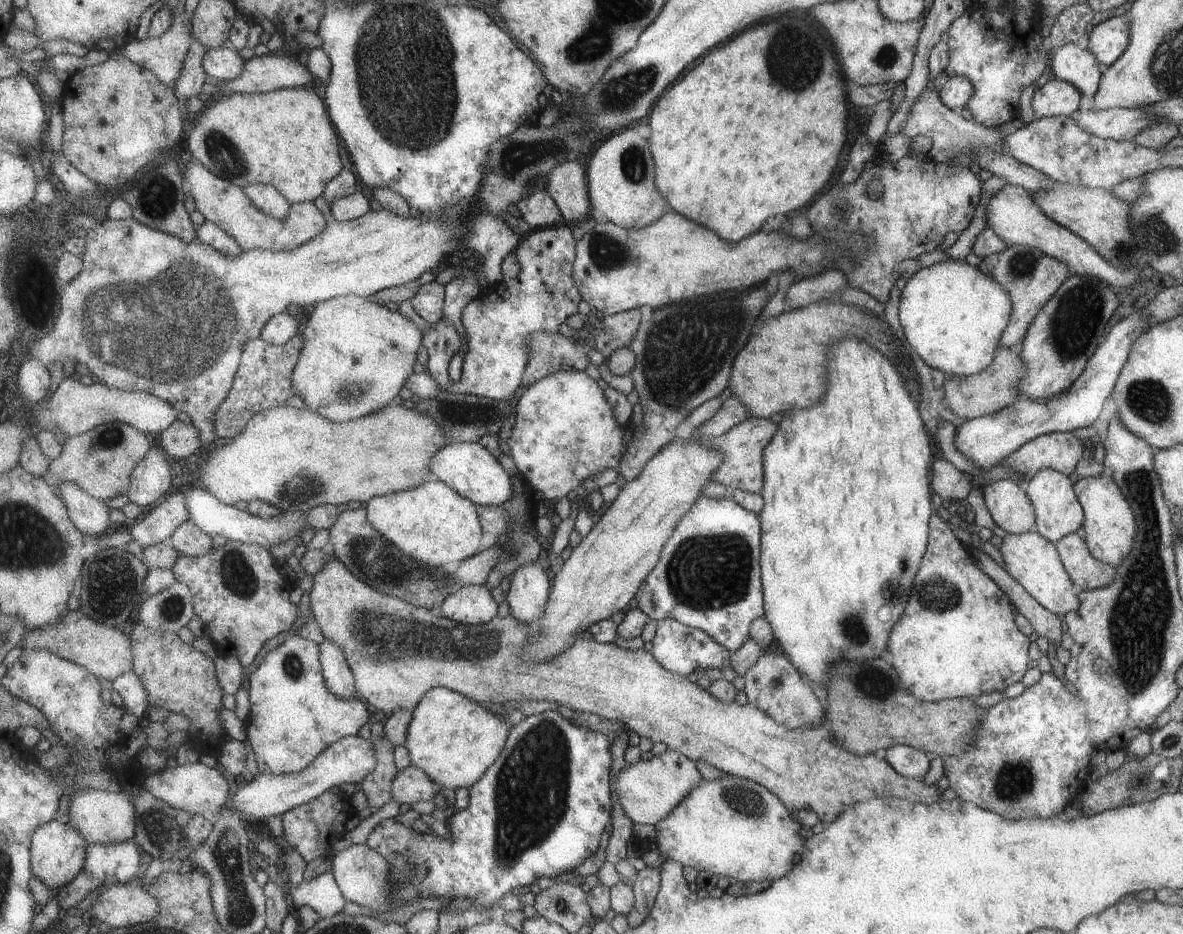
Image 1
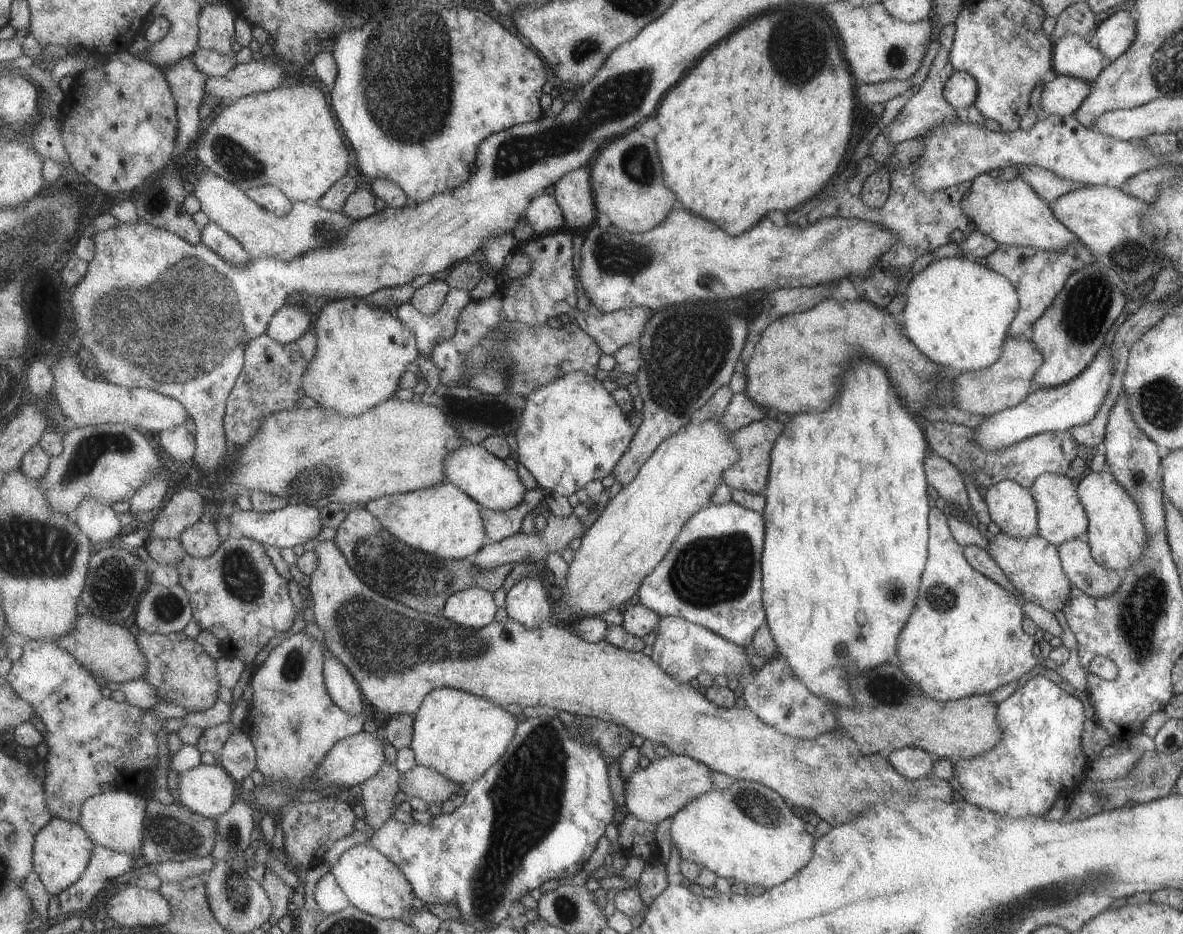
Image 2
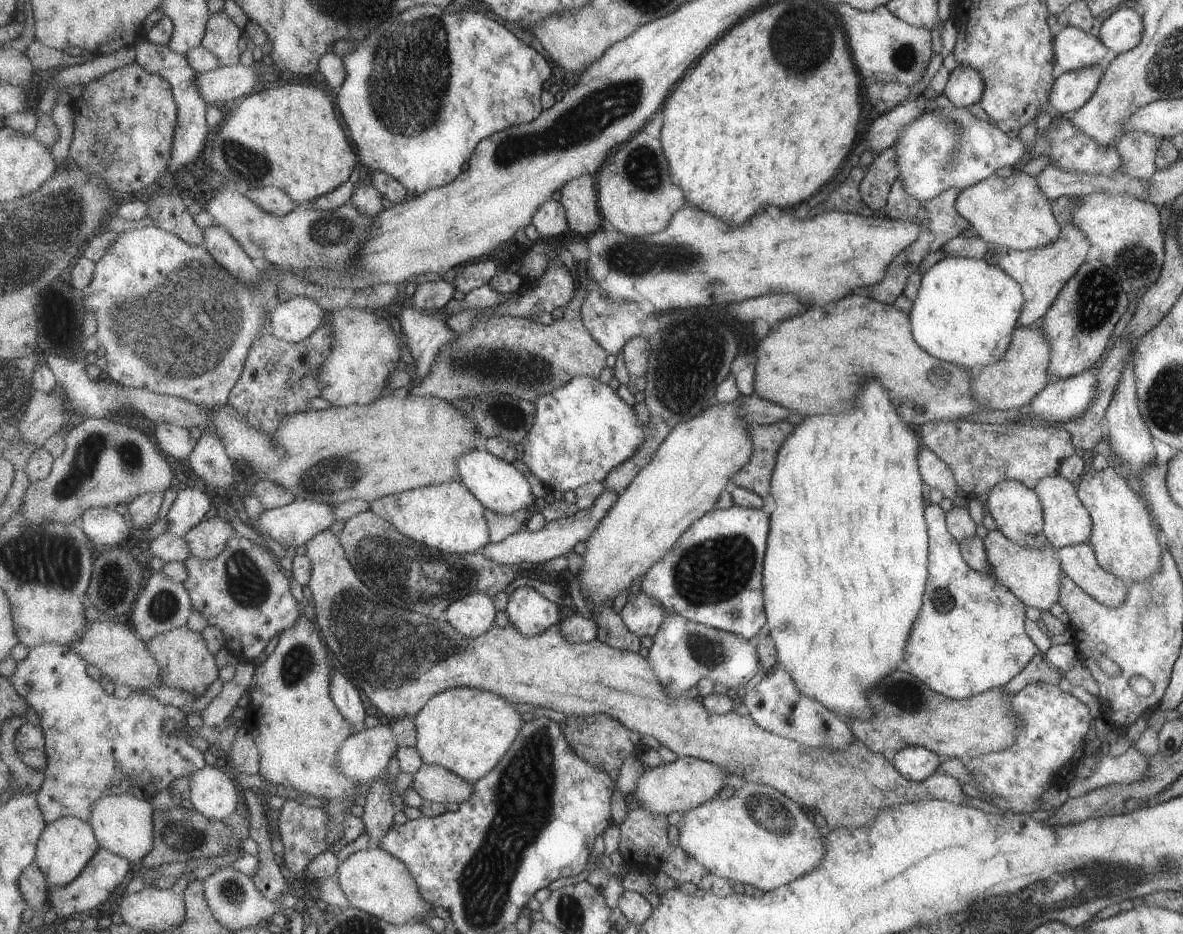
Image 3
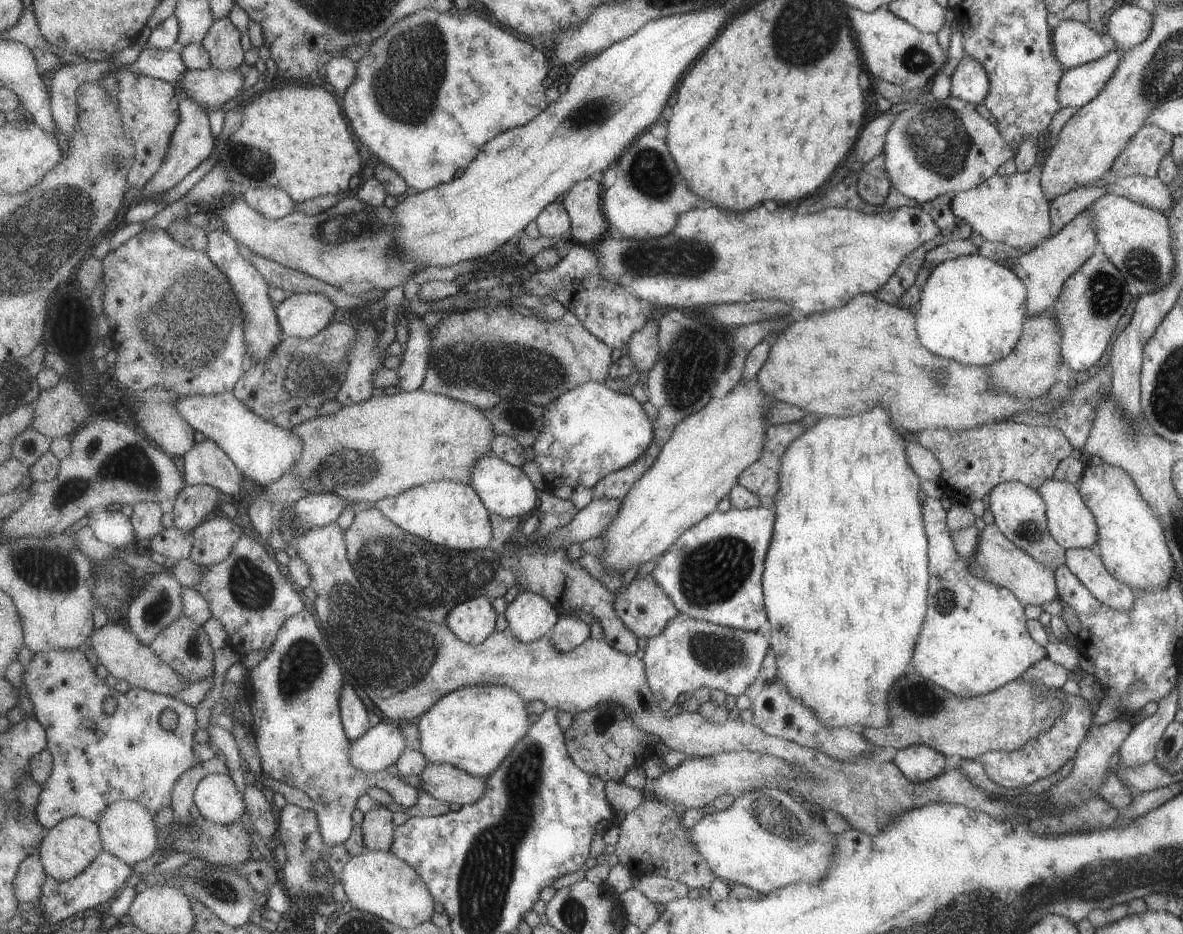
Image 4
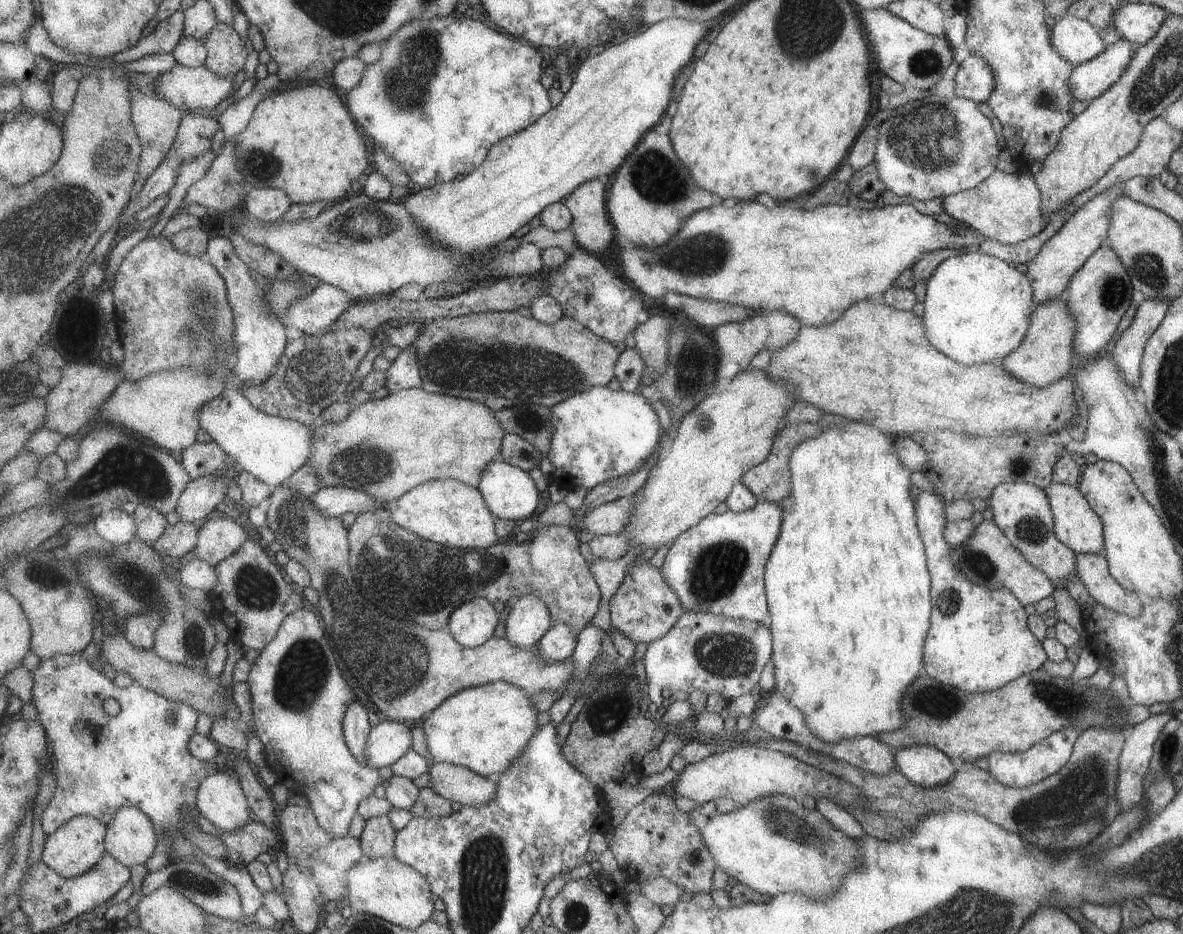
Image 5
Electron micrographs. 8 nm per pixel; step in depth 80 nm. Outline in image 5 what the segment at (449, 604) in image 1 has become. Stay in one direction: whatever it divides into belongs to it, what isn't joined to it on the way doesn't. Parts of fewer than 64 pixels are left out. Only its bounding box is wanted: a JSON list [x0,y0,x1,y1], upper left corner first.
[444,597,499,647]

